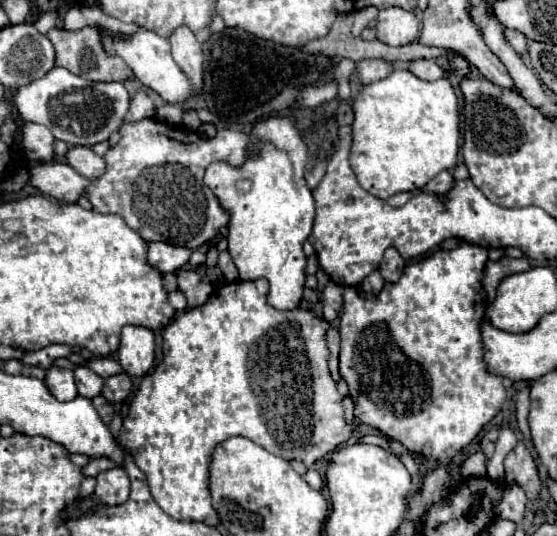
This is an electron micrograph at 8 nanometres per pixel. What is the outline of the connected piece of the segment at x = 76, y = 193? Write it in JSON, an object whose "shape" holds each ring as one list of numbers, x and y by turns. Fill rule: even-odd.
{"shape":[[43,162,29,168,29,184,61,202,77,202,79,196,85,194,89,180,77,174,69,164]]}

